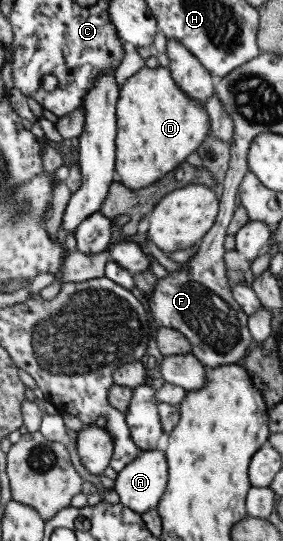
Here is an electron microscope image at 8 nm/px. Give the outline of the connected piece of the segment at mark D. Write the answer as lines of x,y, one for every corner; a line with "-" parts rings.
159,65
151,69
143,66
126,78
118,87
114,109
115,180
132,191
149,186
173,171
209,134
209,118
204,105
191,100
174,83
168,67

